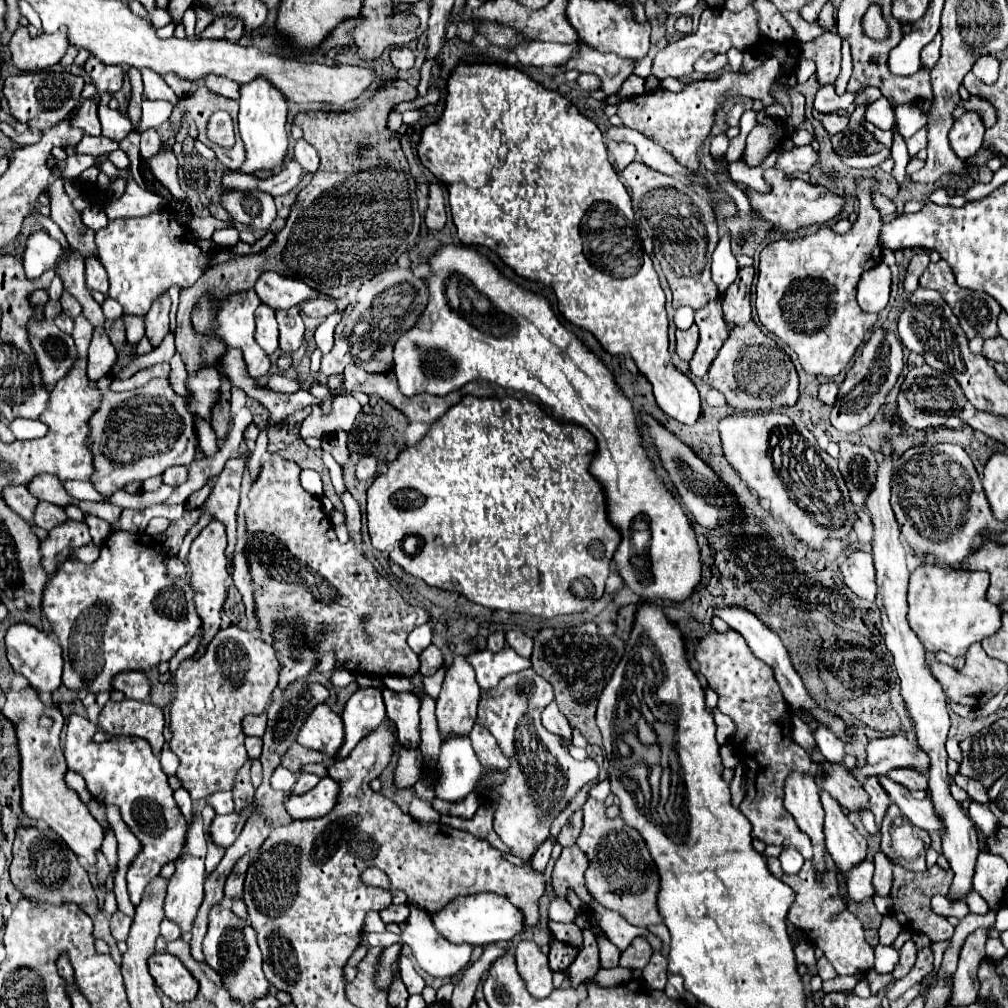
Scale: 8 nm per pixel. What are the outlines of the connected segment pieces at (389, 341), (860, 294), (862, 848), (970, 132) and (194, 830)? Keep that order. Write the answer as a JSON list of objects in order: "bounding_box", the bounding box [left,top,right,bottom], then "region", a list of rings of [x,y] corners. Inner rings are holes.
[{"bounding_box":[321,267,429,377],"region":[[[393,267],[375,275],[357,293],[357,301],[351,303],[335,329],[335,345],[321,359],[321,377],[341,375],[345,365],[353,363],[367,373],[387,373],[393,363],[393,345],[403,331],[409,331],[423,315],[429,303],[427,281],[413,275],[407,267]]]},{"bounding_box":[857,263,891,313],"region":[[[885,263],[865,271],[857,285],[857,303],[865,313],[879,313],[885,309],[891,291],[891,271]]]},{"bounding_box":[821,791,867,881],"region":[[[821,791],[821,805],[825,809],[825,837],[827,851],[837,867],[837,871],[847,881],[847,871],[857,867],[867,857],[867,841],[857,829],[849,823],[847,815],[839,803],[827,793]]]},{"bounding_box":[949,113,985,159],"region":[[[963,113],[949,131],[949,145],[959,159],[973,157],[983,145],[985,125],[977,113]]]},{"bounding_box":[165,817,207,935],"region":[[[195,817],[193,823],[187,829],[187,843],[183,847],[181,857],[175,861],[175,873],[169,881],[167,897],[165,897],[165,917],[179,925],[181,935],[189,933],[195,921],[195,915],[201,907],[203,901],[203,883],[205,883],[205,853],[207,853],[207,839],[205,839],[205,829],[201,817]]]}]

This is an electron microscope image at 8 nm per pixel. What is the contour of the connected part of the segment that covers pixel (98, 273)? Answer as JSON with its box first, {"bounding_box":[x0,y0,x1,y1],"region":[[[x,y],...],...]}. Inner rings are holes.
{"bounding_box":[85,257,109,295],"region":[[[89,257],[85,261],[85,275],[87,275],[87,287],[91,291],[101,291],[107,295],[107,289],[109,289],[107,273],[105,273],[105,267],[95,257]]]}

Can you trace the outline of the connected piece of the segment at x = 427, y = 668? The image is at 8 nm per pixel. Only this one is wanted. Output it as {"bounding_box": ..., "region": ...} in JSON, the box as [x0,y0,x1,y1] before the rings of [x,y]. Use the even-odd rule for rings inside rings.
{"bounding_box":[419,645,443,675],"region":[[[435,645],[427,647],[427,649],[419,655],[419,659],[421,659],[421,669],[419,669],[421,675],[435,675],[435,671],[437,671],[437,669],[441,667],[441,663],[443,663],[441,651],[439,651]]]}

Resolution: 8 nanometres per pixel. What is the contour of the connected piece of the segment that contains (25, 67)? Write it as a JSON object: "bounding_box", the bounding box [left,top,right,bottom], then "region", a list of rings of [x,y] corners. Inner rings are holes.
{"bounding_box":[9,27,69,71],"region":[[[17,27],[9,41],[13,63],[21,71],[45,71],[53,65],[57,65],[69,43],[67,43],[67,27],[60,27],[57,33],[43,33],[37,37],[31,37],[25,27]]]}

